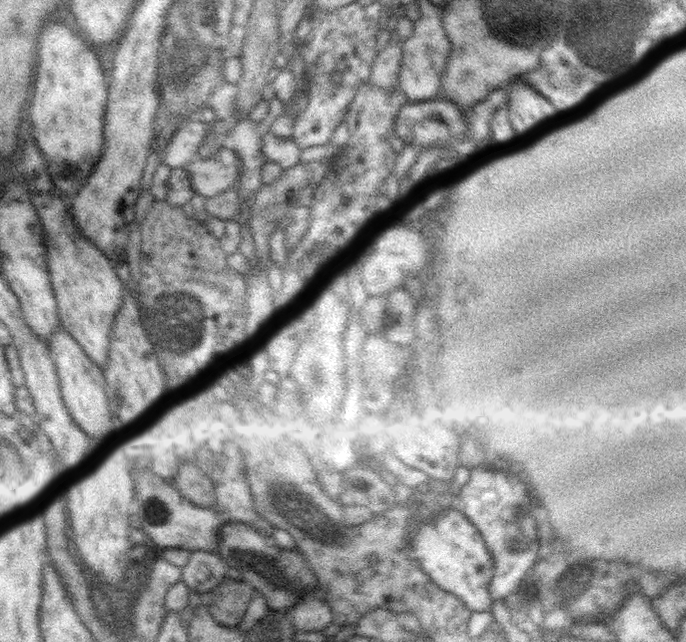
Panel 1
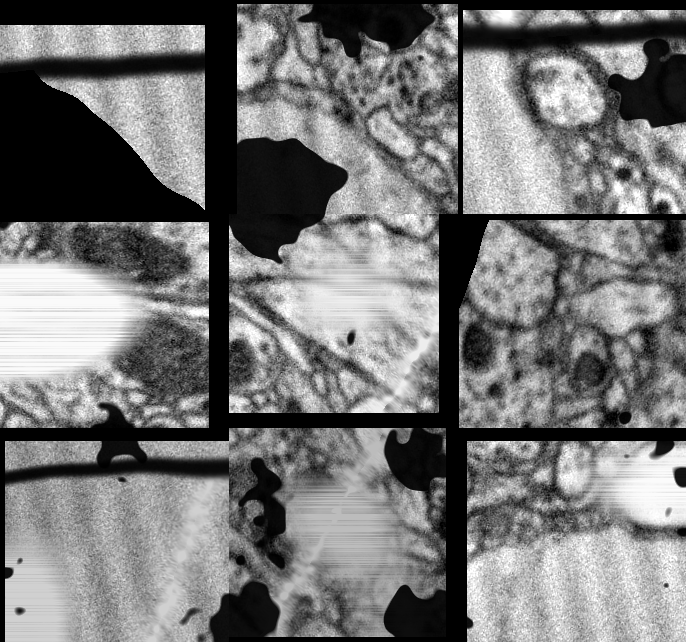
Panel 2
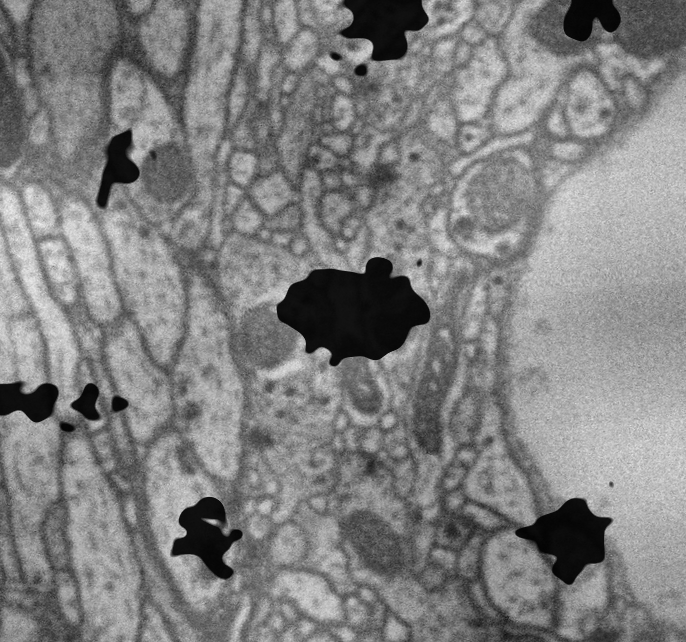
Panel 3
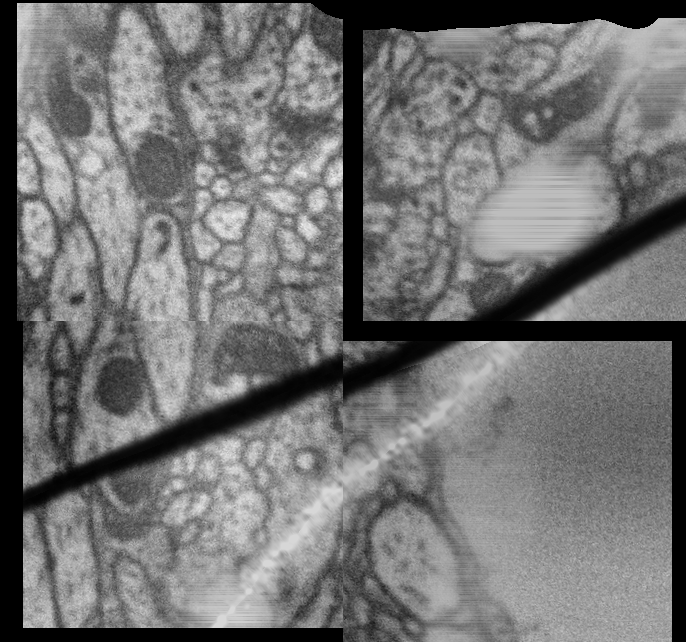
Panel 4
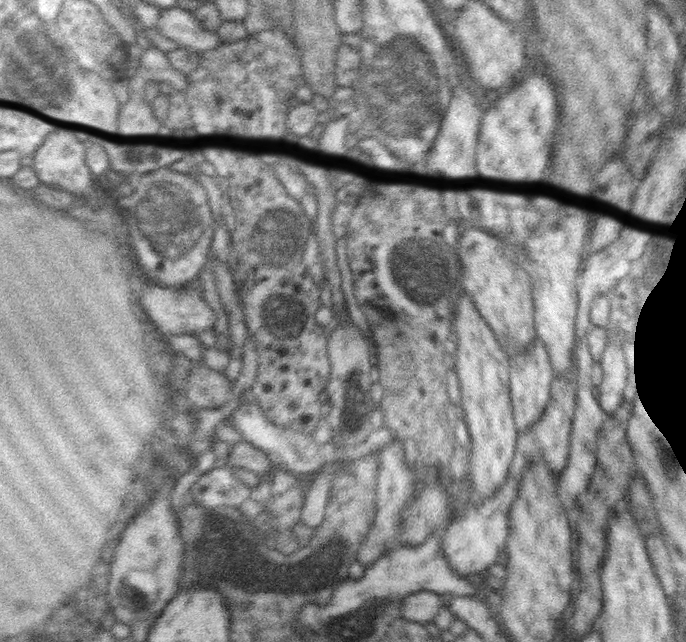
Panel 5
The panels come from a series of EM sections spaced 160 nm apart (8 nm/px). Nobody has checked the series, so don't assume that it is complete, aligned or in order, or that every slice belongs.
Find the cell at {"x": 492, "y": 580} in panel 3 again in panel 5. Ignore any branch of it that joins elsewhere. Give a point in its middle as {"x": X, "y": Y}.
{"x": 190, "y": 634}

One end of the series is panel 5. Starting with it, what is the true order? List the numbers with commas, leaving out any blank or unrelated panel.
5, 1, 3, 4, 2

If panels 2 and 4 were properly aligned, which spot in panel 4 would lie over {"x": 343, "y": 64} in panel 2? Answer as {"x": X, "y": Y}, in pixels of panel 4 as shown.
{"x": 346, "y": 411}

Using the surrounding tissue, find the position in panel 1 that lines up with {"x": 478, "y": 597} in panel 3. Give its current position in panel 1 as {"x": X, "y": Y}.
{"x": 399, "y": 547}

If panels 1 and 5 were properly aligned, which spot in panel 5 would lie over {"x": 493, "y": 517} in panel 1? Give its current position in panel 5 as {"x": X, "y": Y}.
{"x": 153, "y": 583}

